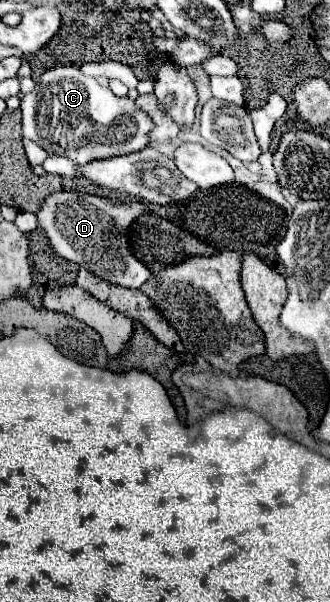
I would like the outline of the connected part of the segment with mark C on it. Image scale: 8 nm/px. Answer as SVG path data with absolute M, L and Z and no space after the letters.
M55 66L47 70L35 84L35 88L21 98L23 112L23 136L35 140L47 154L67 156L77 164L87 164L99 158L113 158L131 152L139 152L149 144L149 132L153 120L141 112L131 98L117 98L109 86L101 86L93 76L85 76L79 66Z

